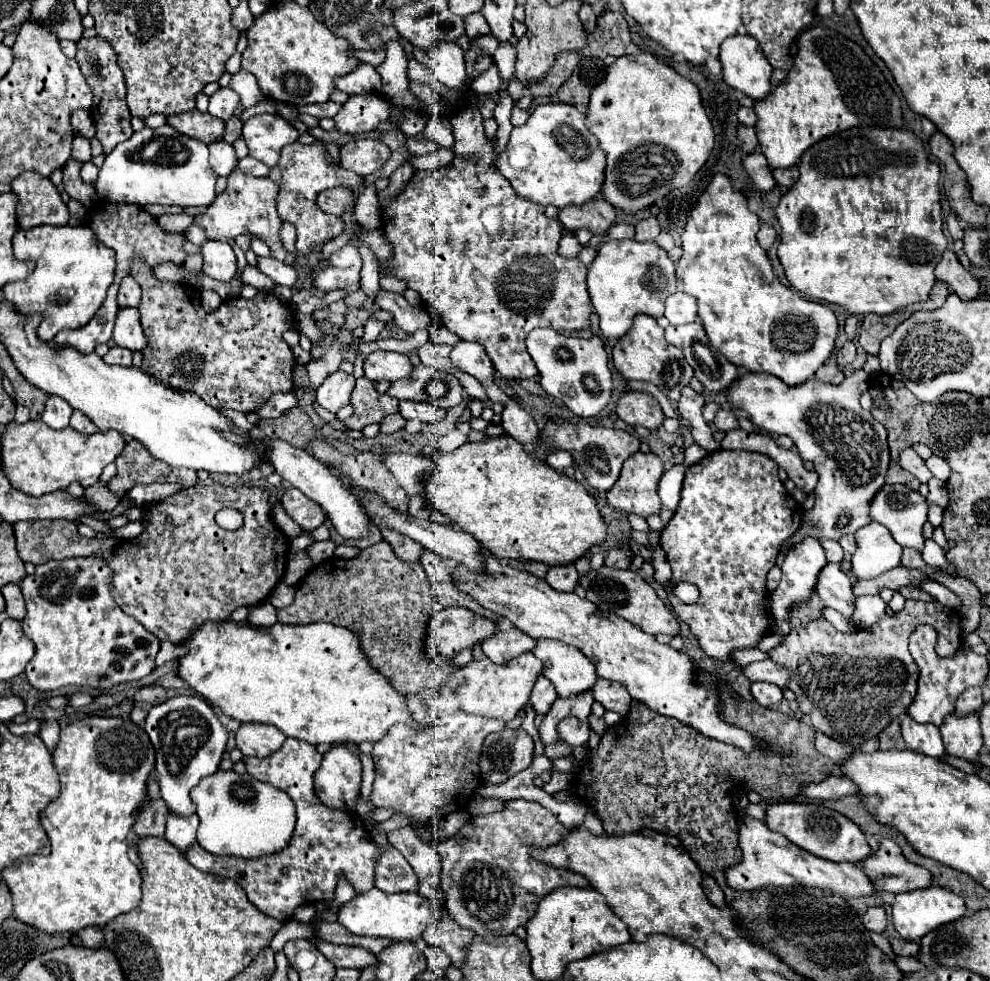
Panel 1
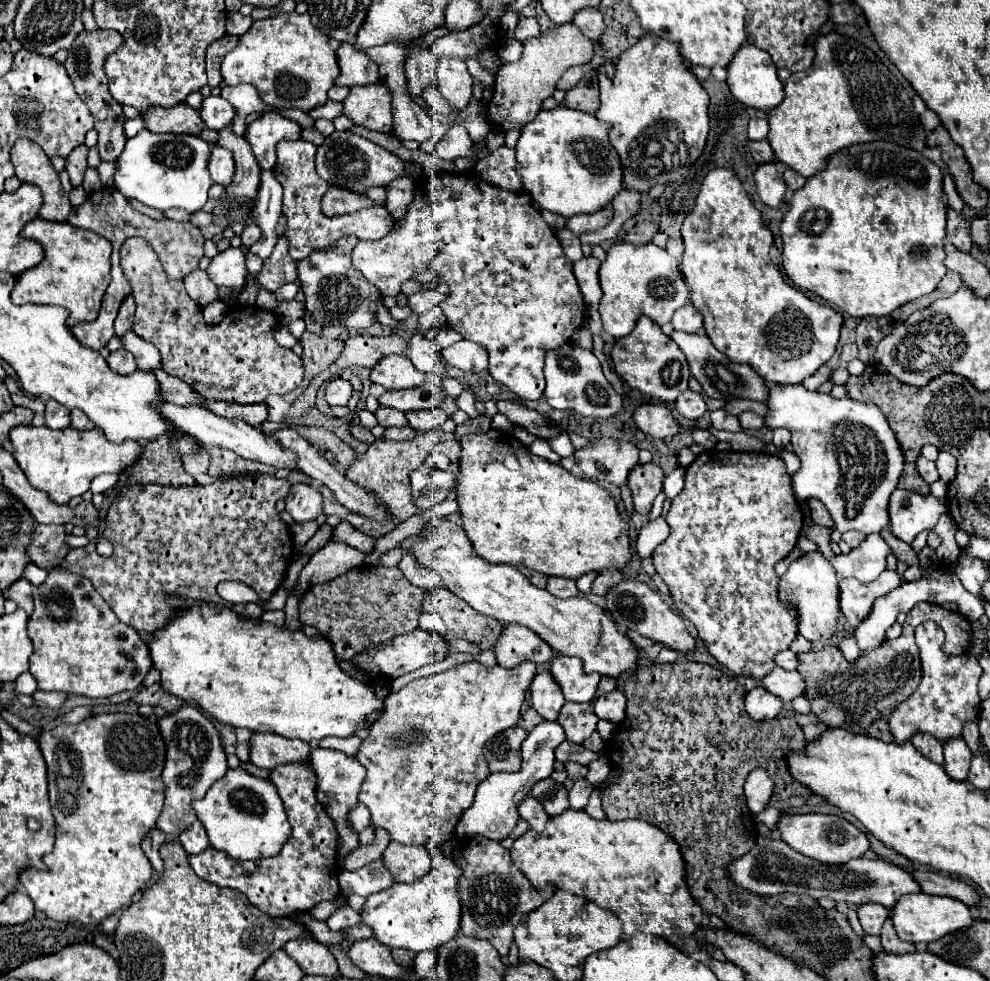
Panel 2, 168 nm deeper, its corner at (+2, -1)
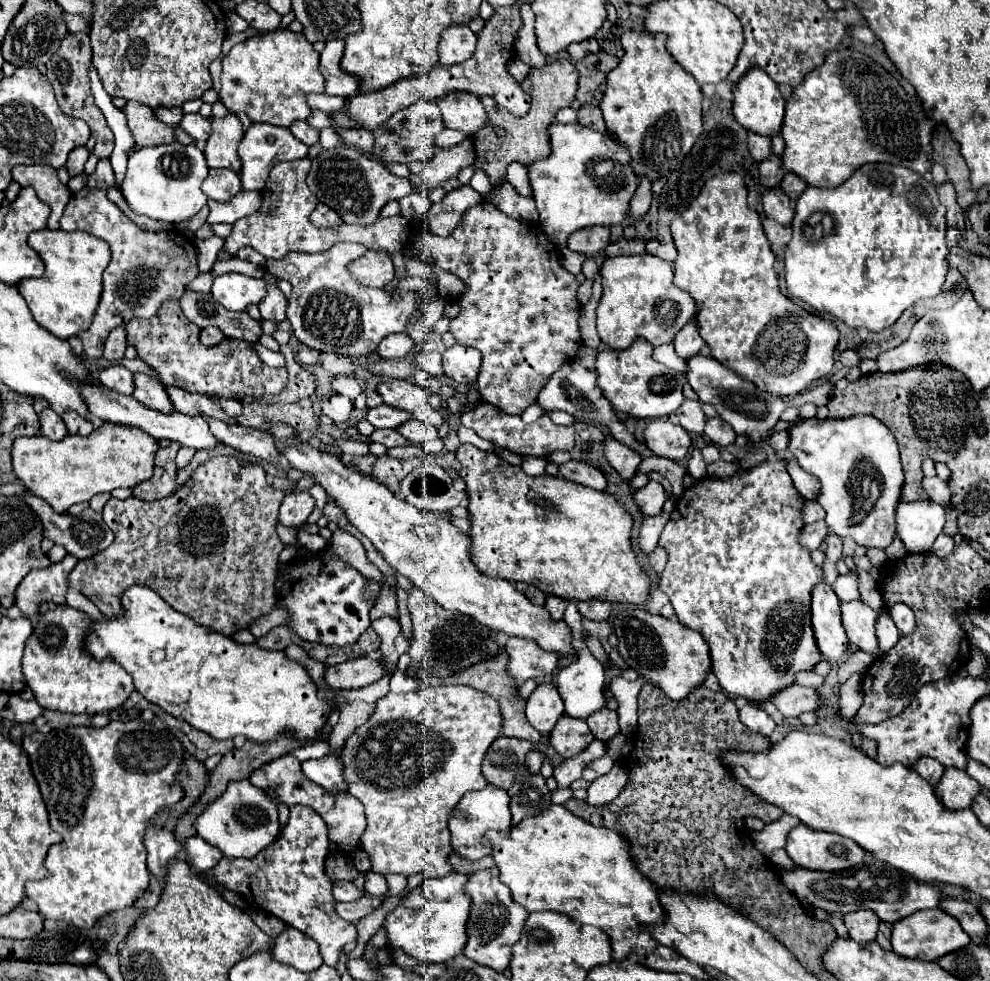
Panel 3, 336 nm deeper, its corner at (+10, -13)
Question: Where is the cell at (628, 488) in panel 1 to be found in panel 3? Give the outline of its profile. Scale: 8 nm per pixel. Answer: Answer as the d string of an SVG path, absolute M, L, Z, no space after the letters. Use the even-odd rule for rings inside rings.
M650 480L644 488L634 492L634 500L644 516L656 516L662 512L662 506L666 502L666 494L664 494L664 488L660 482Z

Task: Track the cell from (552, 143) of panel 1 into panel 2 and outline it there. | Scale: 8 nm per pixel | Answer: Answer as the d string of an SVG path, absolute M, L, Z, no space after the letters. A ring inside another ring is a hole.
M566 106L540 110L532 124L524 126L514 150L522 188L534 196L540 208L564 218L596 212L622 190L622 168L616 150L608 142L608 124L592 114Z

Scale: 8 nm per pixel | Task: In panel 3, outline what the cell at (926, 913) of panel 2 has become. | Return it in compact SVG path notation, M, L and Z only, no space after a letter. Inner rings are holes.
M940 908L920 910L916 914L910 914L908 918L902 918L900 922L896 922L892 928L892 950L904 958L934 962L944 954L956 952L968 944L970 944L970 936L962 930L960 922Z

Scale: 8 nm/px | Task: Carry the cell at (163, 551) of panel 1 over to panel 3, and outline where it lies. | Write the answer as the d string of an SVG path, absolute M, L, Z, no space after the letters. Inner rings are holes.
M224 456L212 458L204 462L204 466L198 466L186 484L172 492L168 498L154 502L138 498L110 498L104 506L104 522L110 526L116 538L108 550L76 564L72 570L74 574L70 574L70 586L78 588L100 608L106 618L110 618L120 614L122 590L134 584L142 584L152 588L164 602L200 626L232 636L236 630L248 628L254 618L264 616L274 608L274 584L280 572L278 556L284 550L284 544L276 534L276 526L278 508L284 496L286 494L282 490L276 490L266 480L262 466Z

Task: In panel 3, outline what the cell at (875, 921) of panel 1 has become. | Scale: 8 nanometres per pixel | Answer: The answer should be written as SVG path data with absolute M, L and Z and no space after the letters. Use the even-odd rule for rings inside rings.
M858 910L852 914L844 914L844 924L850 938L854 938L856 942L872 942L876 938L880 918L872 910Z

